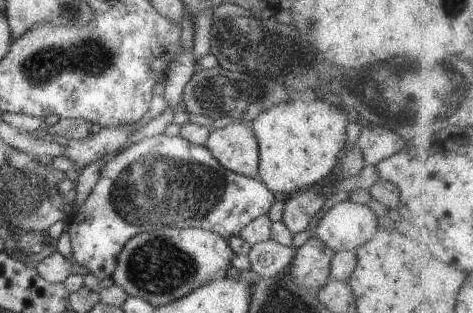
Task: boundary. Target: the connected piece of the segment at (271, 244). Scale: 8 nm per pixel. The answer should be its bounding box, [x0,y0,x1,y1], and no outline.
[247,239,296,278]

